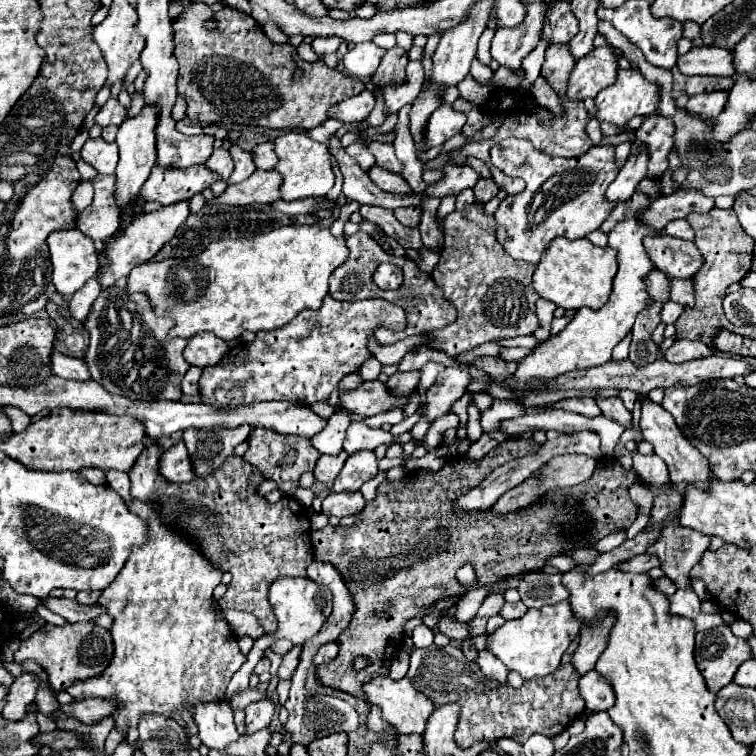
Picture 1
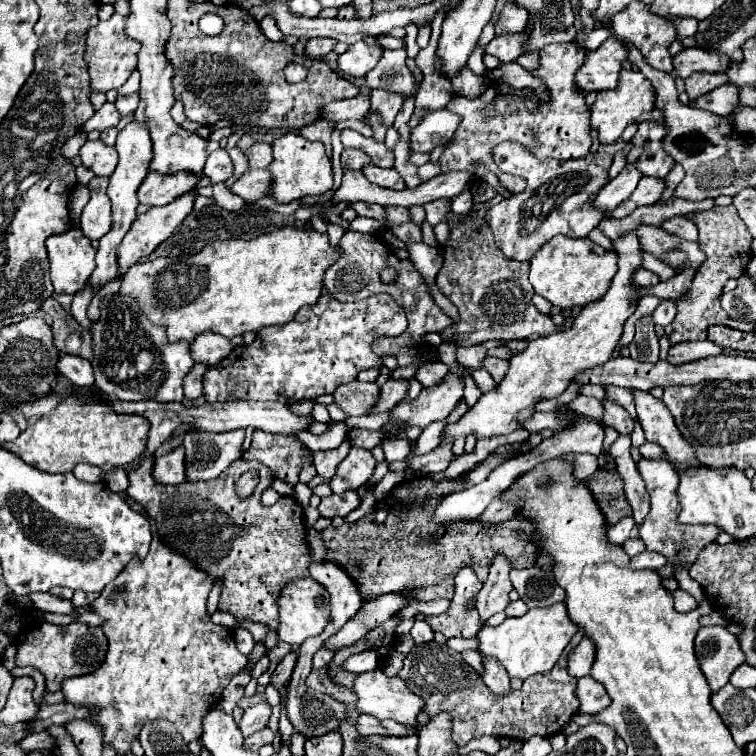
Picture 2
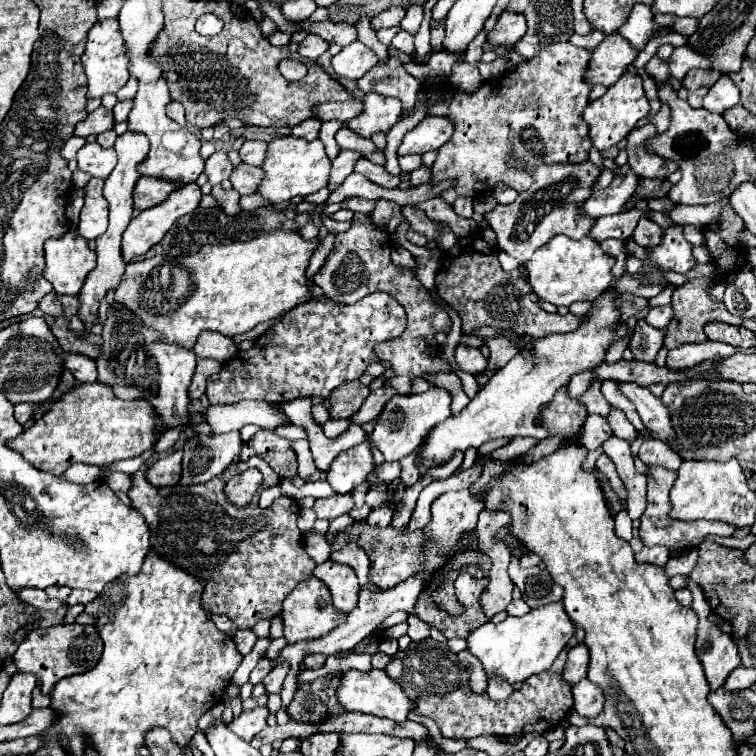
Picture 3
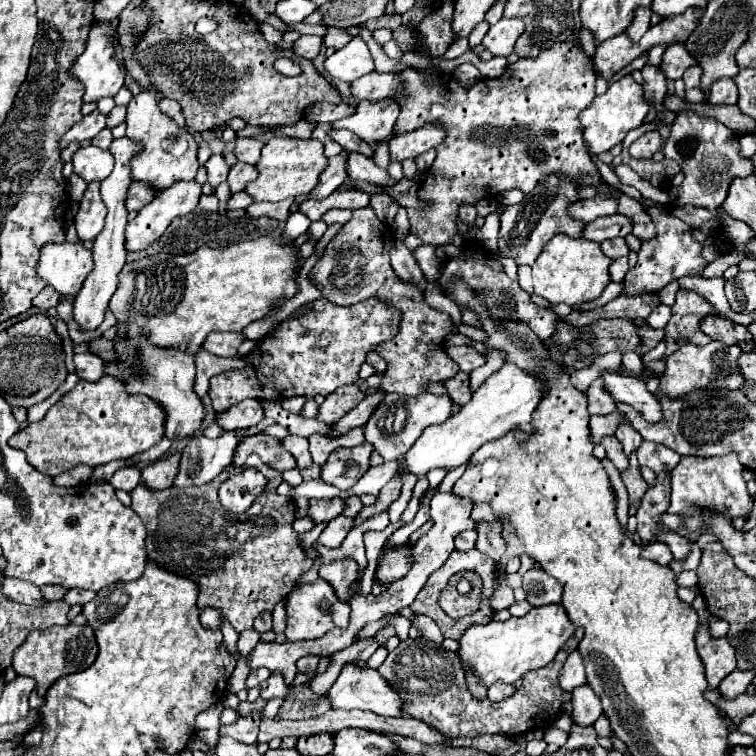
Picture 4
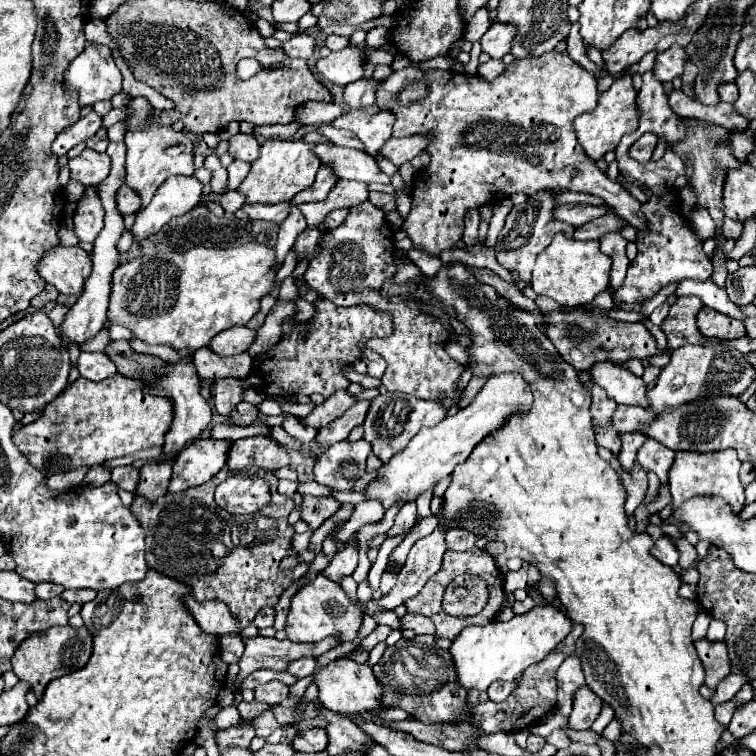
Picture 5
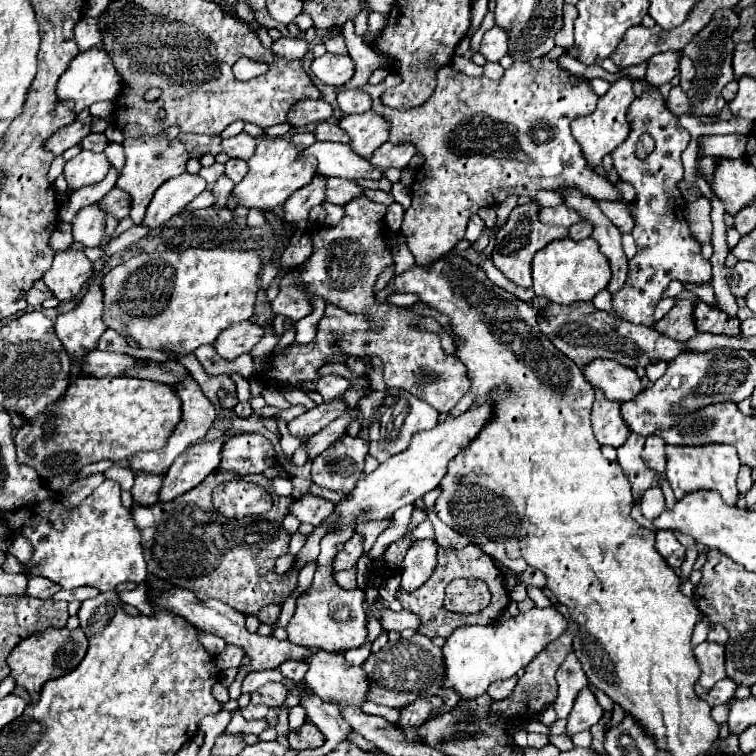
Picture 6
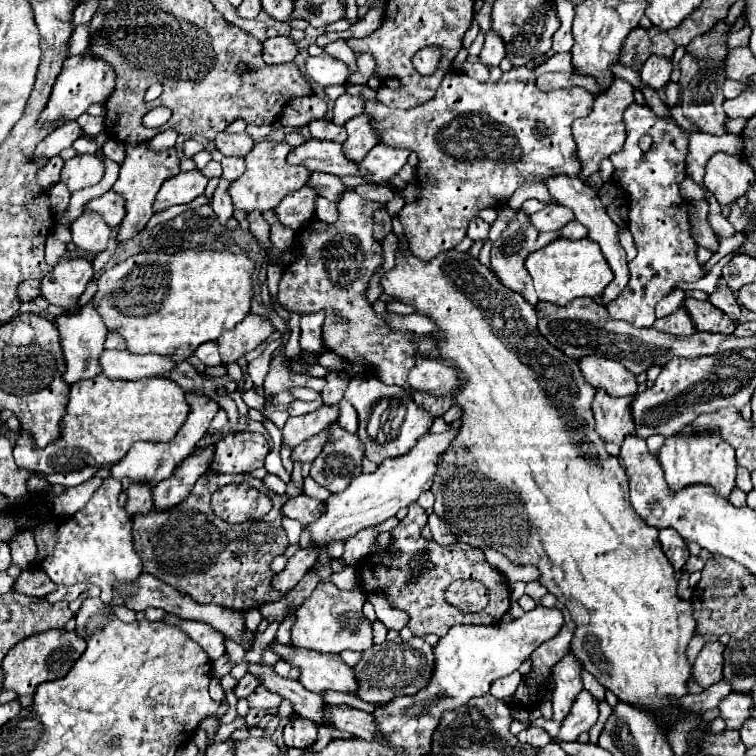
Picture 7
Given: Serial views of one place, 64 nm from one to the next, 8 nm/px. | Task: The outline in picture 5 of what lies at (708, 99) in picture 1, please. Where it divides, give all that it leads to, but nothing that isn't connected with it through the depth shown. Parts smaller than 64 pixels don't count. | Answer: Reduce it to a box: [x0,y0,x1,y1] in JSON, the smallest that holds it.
[718,82,738,102]

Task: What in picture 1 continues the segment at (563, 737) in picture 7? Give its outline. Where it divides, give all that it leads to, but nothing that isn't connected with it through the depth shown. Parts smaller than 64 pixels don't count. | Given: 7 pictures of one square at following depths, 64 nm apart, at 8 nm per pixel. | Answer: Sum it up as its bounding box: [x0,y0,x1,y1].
[580,670,614,712]

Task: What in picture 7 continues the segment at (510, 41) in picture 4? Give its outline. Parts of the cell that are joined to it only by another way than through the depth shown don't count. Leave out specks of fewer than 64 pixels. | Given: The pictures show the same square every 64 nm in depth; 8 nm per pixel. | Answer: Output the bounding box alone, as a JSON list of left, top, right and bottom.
[480,30,506,66]

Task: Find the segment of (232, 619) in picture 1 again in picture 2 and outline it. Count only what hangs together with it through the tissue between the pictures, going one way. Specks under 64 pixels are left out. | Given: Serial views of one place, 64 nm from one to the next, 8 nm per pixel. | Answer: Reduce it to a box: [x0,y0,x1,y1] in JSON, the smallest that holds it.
[240,622,270,642]

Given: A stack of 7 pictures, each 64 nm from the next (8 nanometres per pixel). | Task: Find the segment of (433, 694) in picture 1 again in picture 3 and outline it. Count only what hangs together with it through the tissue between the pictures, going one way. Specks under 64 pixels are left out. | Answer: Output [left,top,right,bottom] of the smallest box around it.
[386,628,584,738]

